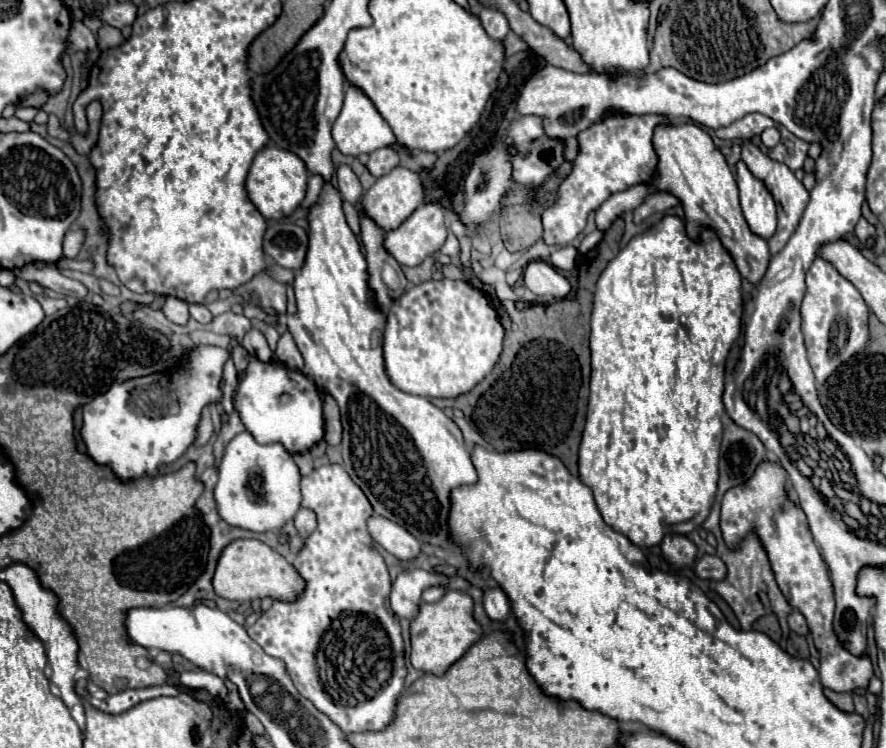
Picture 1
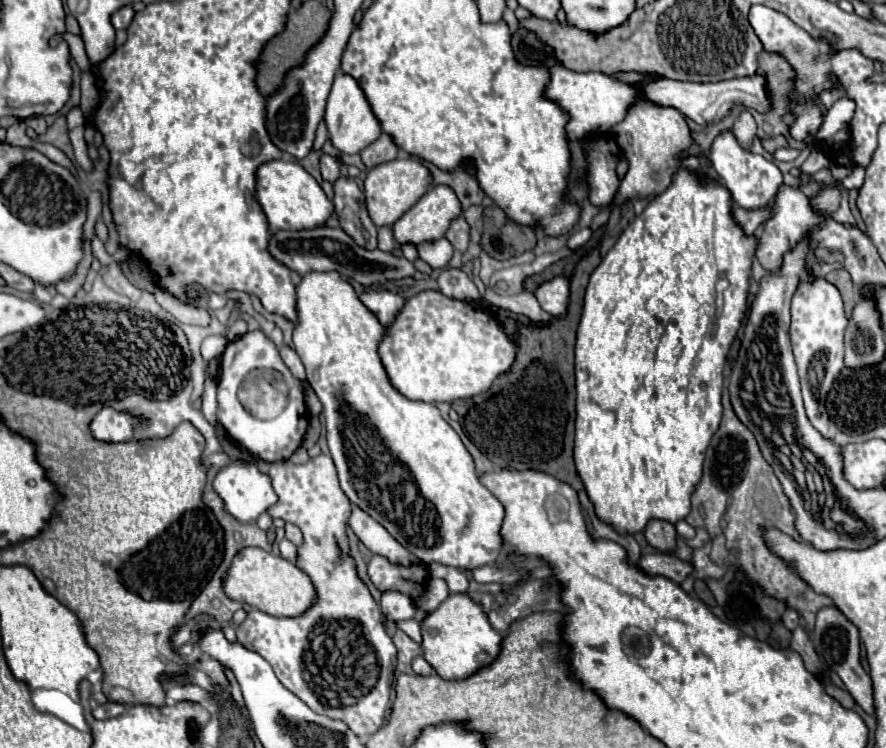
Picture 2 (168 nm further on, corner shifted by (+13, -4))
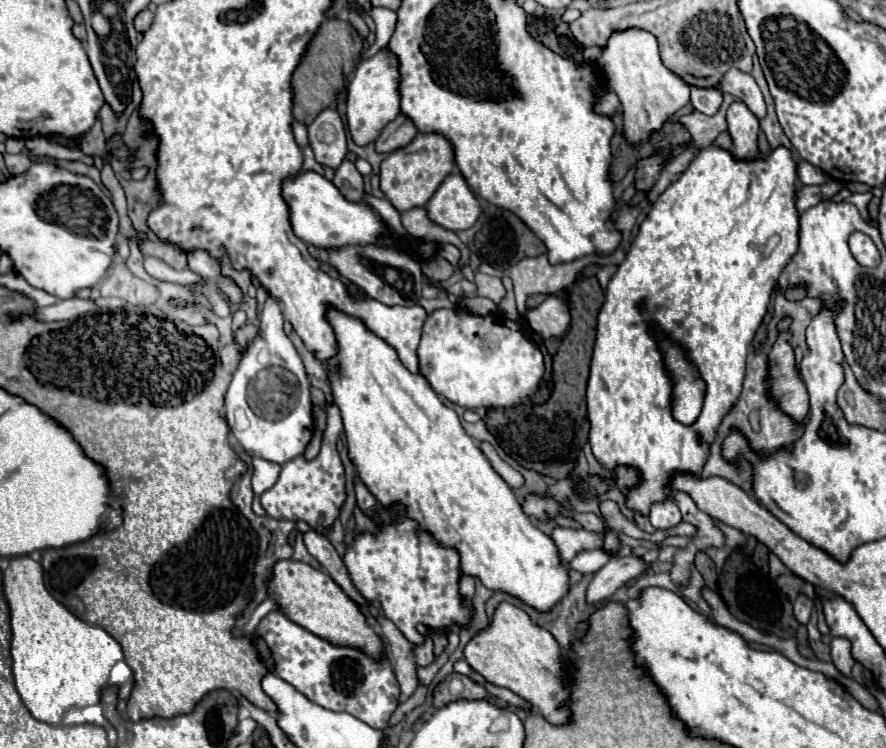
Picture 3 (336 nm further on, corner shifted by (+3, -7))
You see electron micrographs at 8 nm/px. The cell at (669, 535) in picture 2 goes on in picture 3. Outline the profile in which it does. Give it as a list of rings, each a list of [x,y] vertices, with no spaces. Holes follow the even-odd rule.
[[[662,500],[662,502],[654,502],[650,506],[650,524],[654,528],[670,528],[676,526],[682,518],[680,518],[680,510],[676,508],[676,504],[672,500]]]

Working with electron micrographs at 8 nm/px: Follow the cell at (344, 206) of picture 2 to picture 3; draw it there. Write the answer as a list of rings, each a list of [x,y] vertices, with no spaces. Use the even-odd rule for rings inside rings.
[[[342,160],[342,164],[336,168],[334,176],[334,186],[352,202],[360,202],[364,194],[364,184],[362,184],[362,174],[356,170],[356,166],[350,160]]]

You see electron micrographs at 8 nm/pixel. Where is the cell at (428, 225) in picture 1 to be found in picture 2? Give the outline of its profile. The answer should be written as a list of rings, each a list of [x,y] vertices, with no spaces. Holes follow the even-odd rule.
[[[450,187],[430,189],[412,209],[408,209],[394,225],[394,241],[398,247],[410,243],[414,247],[426,241],[438,241],[448,231],[452,217],[460,215],[460,201]]]

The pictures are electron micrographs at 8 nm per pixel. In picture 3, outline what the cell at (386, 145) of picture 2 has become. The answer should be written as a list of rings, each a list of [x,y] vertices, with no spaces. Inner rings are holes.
[[[398,114],[396,120],[388,122],[376,140],[376,152],[394,152],[406,146],[418,134],[414,122],[406,114]],[[412,126],[412,128],[410,128]]]

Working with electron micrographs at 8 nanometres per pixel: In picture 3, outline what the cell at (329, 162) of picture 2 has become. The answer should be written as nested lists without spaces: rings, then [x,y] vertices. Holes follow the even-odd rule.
[[[322,110],[308,126],[308,136],[316,162],[322,166],[338,168],[346,156],[346,128],[338,110]]]

